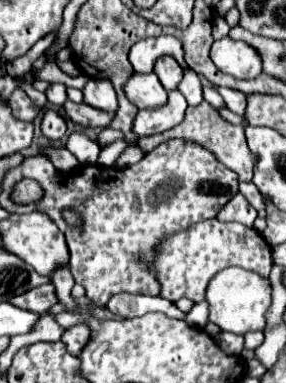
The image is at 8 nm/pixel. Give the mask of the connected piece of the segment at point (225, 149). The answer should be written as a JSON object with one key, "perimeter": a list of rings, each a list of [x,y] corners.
{"perimeter":[[[207,102],[199,104],[199,106],[193,106],[187,110],[185,114],[185,120],[175,126],[173,130],[169,132],[163,132],[163,134],[157,134],[157,136],[147,136],[147,138],[139,138],[139,148],[143,152],[151,152],[153,148],[157,148],[159,144],[171,140],[171,138],[183,138],[183,140],[189,140],[189,142],[197,142],[199,146],[211,150],[215,154],[215,158],[227,166],[229,170],[233,170],[241,182],[251,182],[253,178],[253,166],[255,166],[255,156],[247,150],[247,142],[245,142],[245,134],[243,134],[243,126],[233,126],[229,122],[225,122],[221,118],[221,114]]]}

